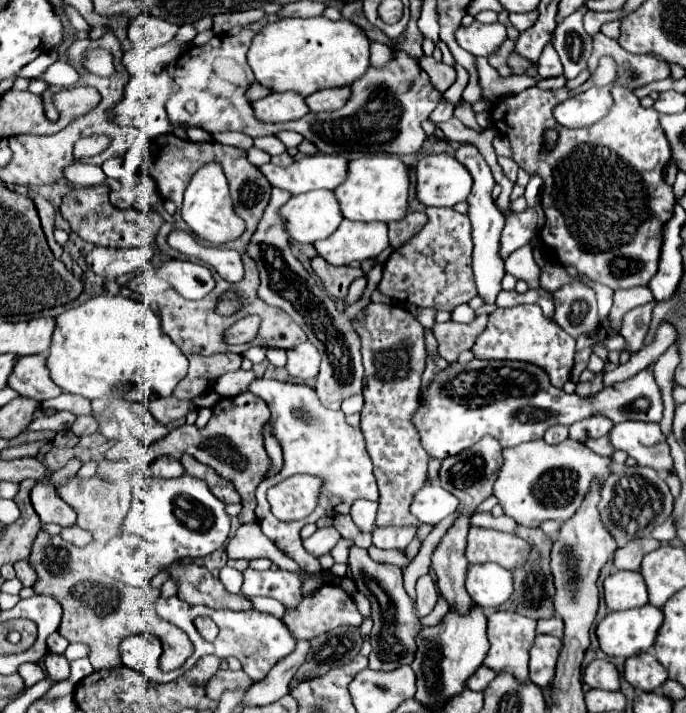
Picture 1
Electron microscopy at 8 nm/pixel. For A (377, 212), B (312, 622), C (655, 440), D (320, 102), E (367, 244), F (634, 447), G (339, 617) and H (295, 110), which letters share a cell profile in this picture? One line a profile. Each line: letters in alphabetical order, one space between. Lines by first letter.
A
B G
C F
D
E
H

